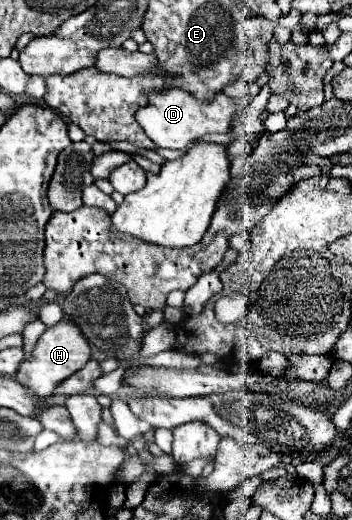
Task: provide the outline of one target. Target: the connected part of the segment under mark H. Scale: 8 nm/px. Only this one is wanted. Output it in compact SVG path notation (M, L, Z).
M62 319L58 321L56 325L48 327L38 343L34 345L34 351L32 351L32 357L22 361L18 373L16 373L16 379L18 383L26 385L28 393L38 401L38 403L44 403L48 397L54 395L54 387L70 377L72 373L76 373L78 369L82 369L86 363L90 361L90 345L86 341L86 337L82 335L82 331L78 329L78 325L72 321L72 319Z

